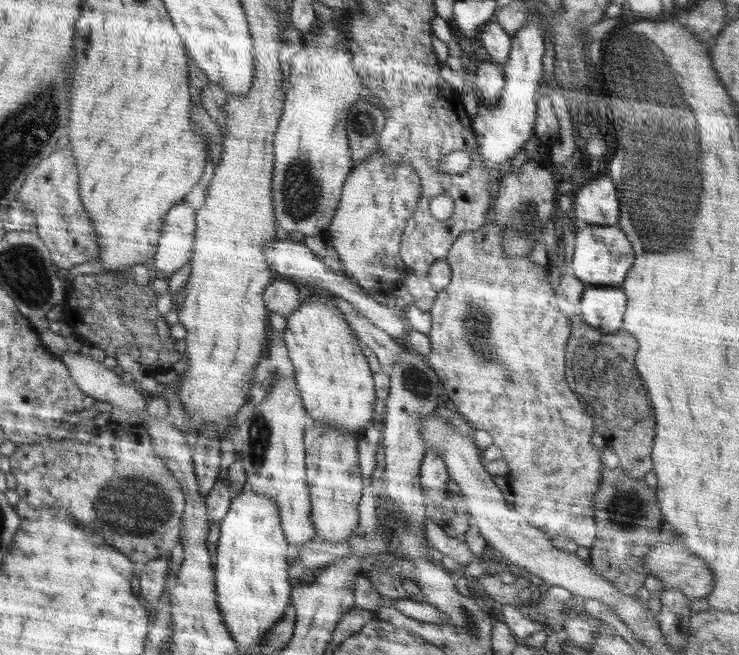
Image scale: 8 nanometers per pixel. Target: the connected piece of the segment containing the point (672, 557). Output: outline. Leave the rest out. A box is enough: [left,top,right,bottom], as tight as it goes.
[644,543,714,600]

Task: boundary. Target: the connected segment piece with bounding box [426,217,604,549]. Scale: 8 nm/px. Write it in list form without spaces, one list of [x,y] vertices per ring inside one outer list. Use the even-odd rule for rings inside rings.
[[[488,219],[484,226],[473,231],[463,232],[450,247],[448,256],[444,259],[450,265],[451,279],[441,291],[437,291],[435,301],[430,307],[432,327],[428,339],[431,342],[431,351],[426,355],[427,363],[435,370],[437,377],[441,380],[444,398],[454,402],[457,412],[459,412],[466,422],[469,422],[473,431],[477,429],[486,430],[493,438],[493,444],[501,448],[502,459],[508,462],[510,474],[504,475],[508,486],[514,492],[515,509],[528,522],[544,532],[548,538],[564,537],[568,538],[580,547],[591,548],[596,541],[597,526],[595,523],[595,512],[592,498],[600,488],[600,476],[603,471],[603,463],[600,461],[598,448],[590,444],[590,436],[594,434],[594,419],[582,408],[582,404],[576,400],[574,392],[570,392],[566,378],[564,378],[564,368],[566,368],[566,345],[571,336],[571,320],[567,318],[558,307],[556,293],[552,285],[546,279],[546,270],[540,270],[534,266],[526,255],[509,257],[503,251],[504,235],[501,228]]]

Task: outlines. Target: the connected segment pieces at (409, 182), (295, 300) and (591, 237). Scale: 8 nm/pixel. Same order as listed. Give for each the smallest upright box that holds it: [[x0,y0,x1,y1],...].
[[323,152,420,293],[263,277,306,318],[572,226,634,287]]

